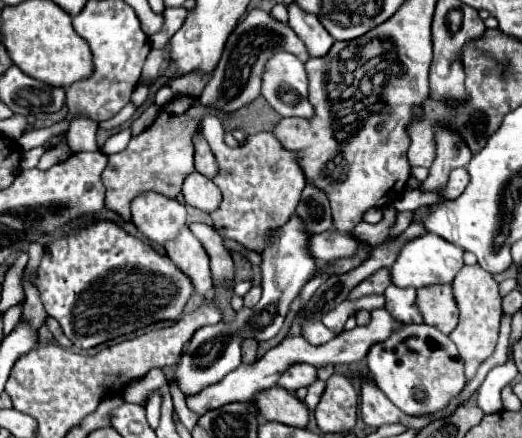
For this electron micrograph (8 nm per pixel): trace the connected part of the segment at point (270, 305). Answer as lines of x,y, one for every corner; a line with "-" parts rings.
292,216
282,228
274,232
274,238
270,246
262,252
262,298
254,308
242,308
236,312
236,316
226,324
214,324
214,326
202,326
194,332
192,340
182,352
182,358
174,372
174,382
182,390
184,396
194,396
202,388
208,388
216,382
220,382
228,372
240,366
240,348
242,342
248,338
254,340
270,340
278,334
278,330
284,324
284,318
288,314
290,302
300,294
302,286
310,280
314,274
318,262
308,254
308,234
302,230
302,220
298,216

